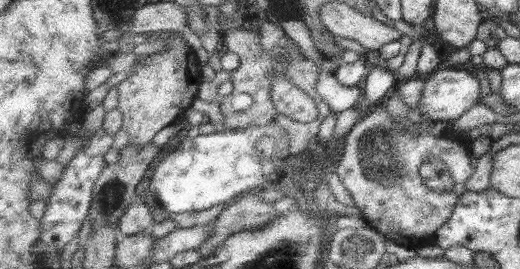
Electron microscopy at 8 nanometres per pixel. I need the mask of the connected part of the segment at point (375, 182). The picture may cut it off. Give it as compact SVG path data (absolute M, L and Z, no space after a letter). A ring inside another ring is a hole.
M379 104L375 112L368 113L362 121L358 121L347 135L346 152L338 164L338 175L354 197L356 207L362 211L362 215L370 224L371 229L378 230L398 245L417 250L433 242L440 229L450 221L456 206L460 203L460 198L468 192L464 185L476 173L476 167L474 167L470 149L472 141L465 141L462 132L451 128L439 136L427 133L416 134L416 132L408 130L410 124L412 123L408 120L403 122L391 120L385 104ZM432 158L442 159L450 166L457 181L454 189L434 191L426 185L421 169L424 163Z

